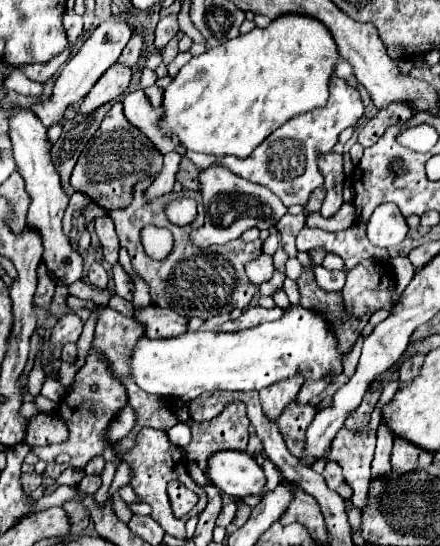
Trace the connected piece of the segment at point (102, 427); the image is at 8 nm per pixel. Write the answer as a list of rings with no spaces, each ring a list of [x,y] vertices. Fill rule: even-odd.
[[[91,348],[85,364],[77,370],[77,376],[75,376],[75,384],[73,384],[73,390],[61,400],[59,404],[59,416],[65,420],[67,428],[69,428],[69,438],[67,442],[63,444],[51,444],[51,446],[43,446],[43,448],[33,448],[33,452],[47,462],[47,468],[45,468],[45,474],[53,480],[57,480],[61,476],[63,470],[67,468],[85,468],[85,464],[95,456],[102,456],[104,450],[109,446],[114,446],[107,442],[105,438],[105,432],[107,432],[107,426],[111,424],[111,420],[115,418],[115,414],[127,404],[127,392],[125,388],[119,384],[119,380],[115,380],[115,376],[111,376],[111,372],[107,370],[107,364],[105,360],[101,360],[99,352],[95,352]],[[97,384],[99,386],[99,392],[93,394],[91,392],[91,386]],[[61,452],[67,452],[71,456],[71,462],[69,464],[55,464],[55,456],[61,454]]]

